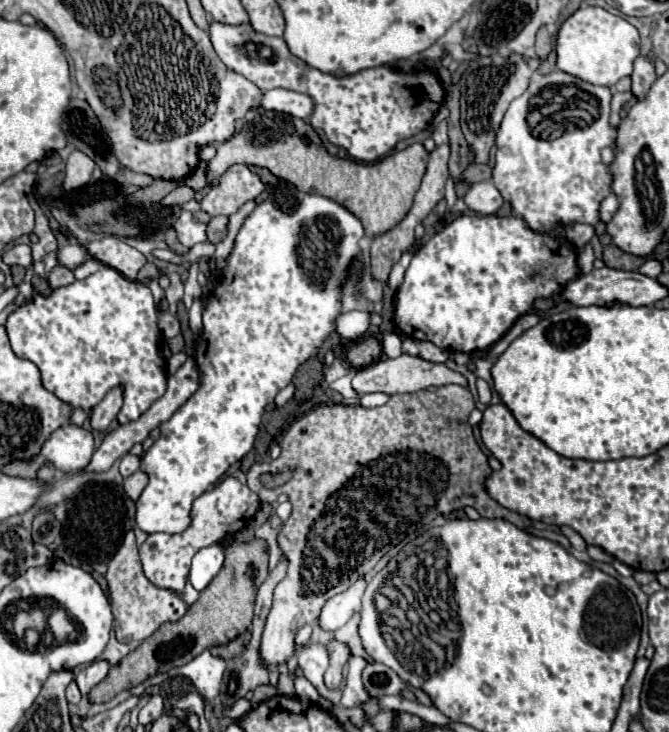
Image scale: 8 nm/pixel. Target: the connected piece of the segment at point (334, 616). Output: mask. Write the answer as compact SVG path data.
M359 578L347 592L337 594L329 602L325 602L325 606L317 618L317 624L327 632L341 628L351 618L351 614L361 610L361 596L365 592L365 586L367 586L367 582L363 578Z

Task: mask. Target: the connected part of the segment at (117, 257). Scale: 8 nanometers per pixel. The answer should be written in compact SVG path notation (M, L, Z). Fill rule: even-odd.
M105 236L87 244L87 250L99 262L115 268L125 278L135 280L137 272L145 264L145 256L115 236Z

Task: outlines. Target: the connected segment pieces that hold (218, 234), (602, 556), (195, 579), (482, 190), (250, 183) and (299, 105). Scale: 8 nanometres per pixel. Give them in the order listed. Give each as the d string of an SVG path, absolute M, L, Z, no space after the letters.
M213 218L211 222L209 222L209 228L207 228L207 238L213 242L213 244L217 244L217 242L221 242L223 238L225 238L225 226L227 226L227 218Z
M587 545L587 553L593 561L611 564L614 560L611 555L607 554L603 549L597 546Z
M215 544L215 546L207 546L199 550L191 562L189 584L201 592L217 576L221 566L223 566L223 548L221 546Z
M477 182L471 184L463 196L463 202L469 210L479 214L495 214L503 206L503 198L493 182Z
M233 164L219 182L201 200L201 208L211 216L211 212L221 212L229 217L239 210L247 200L255 200L265 190L265 184L257 174L253 174L245 164Z
M275 88L263 94L261 108L265 110L277 110L277 112L287 112L297 118L309 118L313 114L313 98L309 94L285 90L285 88Z

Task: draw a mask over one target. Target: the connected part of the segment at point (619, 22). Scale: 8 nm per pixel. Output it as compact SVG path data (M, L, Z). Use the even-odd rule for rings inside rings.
M581 6L569 16L557 34L557 68L571 76L597 86L615 86L621 78L631 76L633 62L639 56L639 32L621 16L597 6Z

